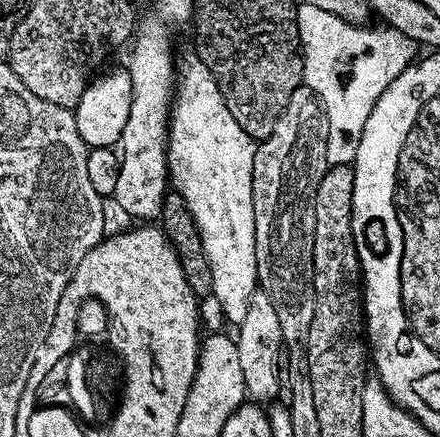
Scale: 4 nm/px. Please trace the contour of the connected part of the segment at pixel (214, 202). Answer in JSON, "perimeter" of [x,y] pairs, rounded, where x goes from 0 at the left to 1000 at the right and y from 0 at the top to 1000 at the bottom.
{"perimeter":[[[425,117],[411,124],[409,146],[400,158],[400,211],[386,254],[386,311],[377,316],[377,394],[384,421],[393,439],[407,442],[427,465],[427,483],[436,483],[436,501],[455,529],[455,547],[464,556],[464,584],[473,584],[473,611],[482,611],[482,657],[486,659],[484,686],[495,686],[495,698],[505,705],[505,716],[525,735],[525,746],[536,748],[555,730],[559,705],[568,691],[568,677],[586,661],[586,613],[582,611],[582,501],[577,499],[577,476],[573,474],[573,373],[577,371],[577,343],[582,325],[545,293],[545,281],[527,272],[527,254],[509,236],[509,217],[495,197],[495,183],[464,153],[464,144],[450,133],[450,124]]]}

